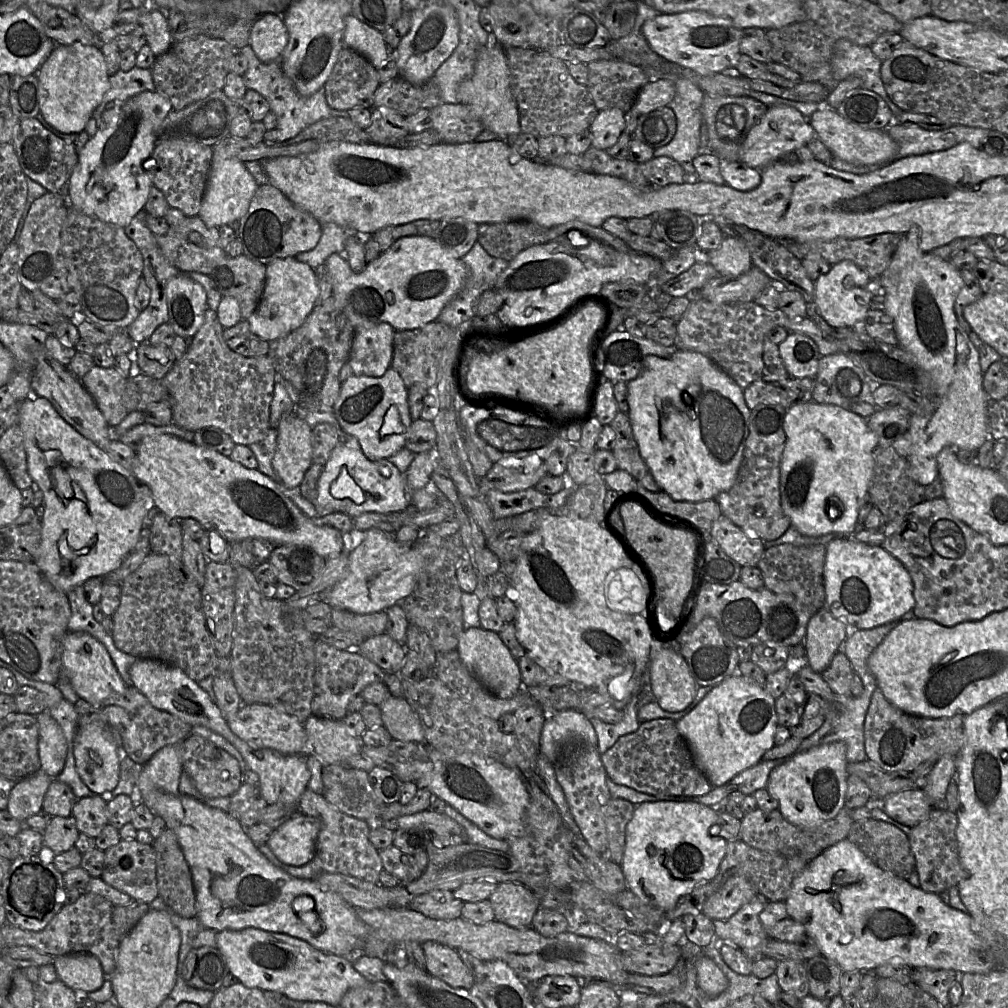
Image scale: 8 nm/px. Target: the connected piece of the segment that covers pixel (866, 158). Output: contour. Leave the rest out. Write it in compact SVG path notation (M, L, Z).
M834 109L815 111L809 119L816 137L837 157L854 165L887 164L897 156L898 146L885 129L864 129L848 122Z

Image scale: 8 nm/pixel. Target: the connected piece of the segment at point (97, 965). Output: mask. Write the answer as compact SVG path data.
M89 953L55 956L52 964L58 979L74 991L92 992L105 981L100 961Z

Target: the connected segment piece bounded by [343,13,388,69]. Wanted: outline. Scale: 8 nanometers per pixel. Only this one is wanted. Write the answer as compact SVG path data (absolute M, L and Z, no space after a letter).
M352 13L344 17L344 45L367 58L376 68L388 60L383 33L357 19Z

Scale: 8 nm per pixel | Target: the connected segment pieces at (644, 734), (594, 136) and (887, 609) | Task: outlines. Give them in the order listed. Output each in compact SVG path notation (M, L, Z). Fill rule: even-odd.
M668 718L641 722L635 732L621 736L611 748L600 755L600 759L608 778L613 782L648 795L700 797L712 789L709 780L696 766L687 743L676 728L676 722Z
M620 109L598 111L589 127L591 147L604 151L609 149L617 142L624 128L624 112Z
M853 538L833 539L826 545L825 608L851 629L871 629L896 622L913 611L913 582L904 565L882 546Z

